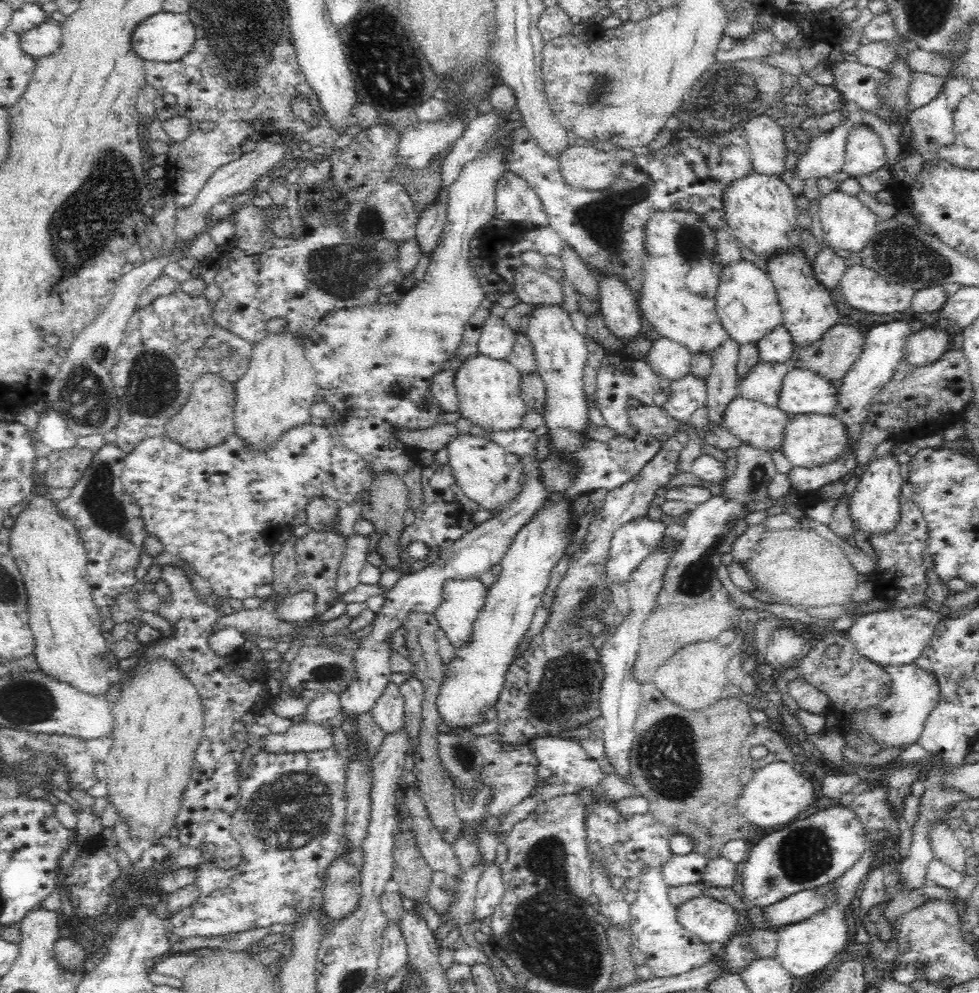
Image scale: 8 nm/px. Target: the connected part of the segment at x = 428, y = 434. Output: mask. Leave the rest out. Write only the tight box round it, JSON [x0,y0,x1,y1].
[395,423,459,452]

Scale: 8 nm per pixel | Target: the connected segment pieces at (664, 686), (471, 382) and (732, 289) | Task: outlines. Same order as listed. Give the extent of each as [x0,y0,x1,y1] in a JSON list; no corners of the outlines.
[[652,636,744,710],[454,353,528,433],[715,260,783,345]]

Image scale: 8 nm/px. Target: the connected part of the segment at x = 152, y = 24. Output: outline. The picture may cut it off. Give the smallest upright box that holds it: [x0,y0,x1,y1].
[132,12,196,62]

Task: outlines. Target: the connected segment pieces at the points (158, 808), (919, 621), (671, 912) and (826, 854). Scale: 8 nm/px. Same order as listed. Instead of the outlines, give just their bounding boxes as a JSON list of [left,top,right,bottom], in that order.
[[106,657,204,847],[845,482,948,667],[630,865,713,977],[739,805,868,910]]

